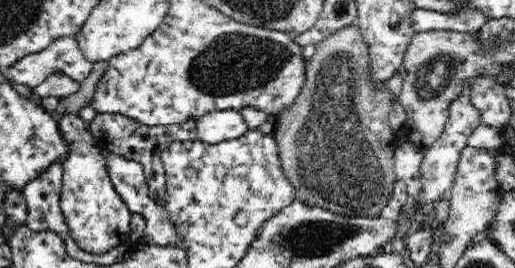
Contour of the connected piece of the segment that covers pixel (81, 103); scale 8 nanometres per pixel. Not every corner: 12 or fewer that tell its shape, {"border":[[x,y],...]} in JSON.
{"border":[[96,61],[79,91],[60,98],[51,114],[56,122],[92,102],[95,88],[109,66]]}

